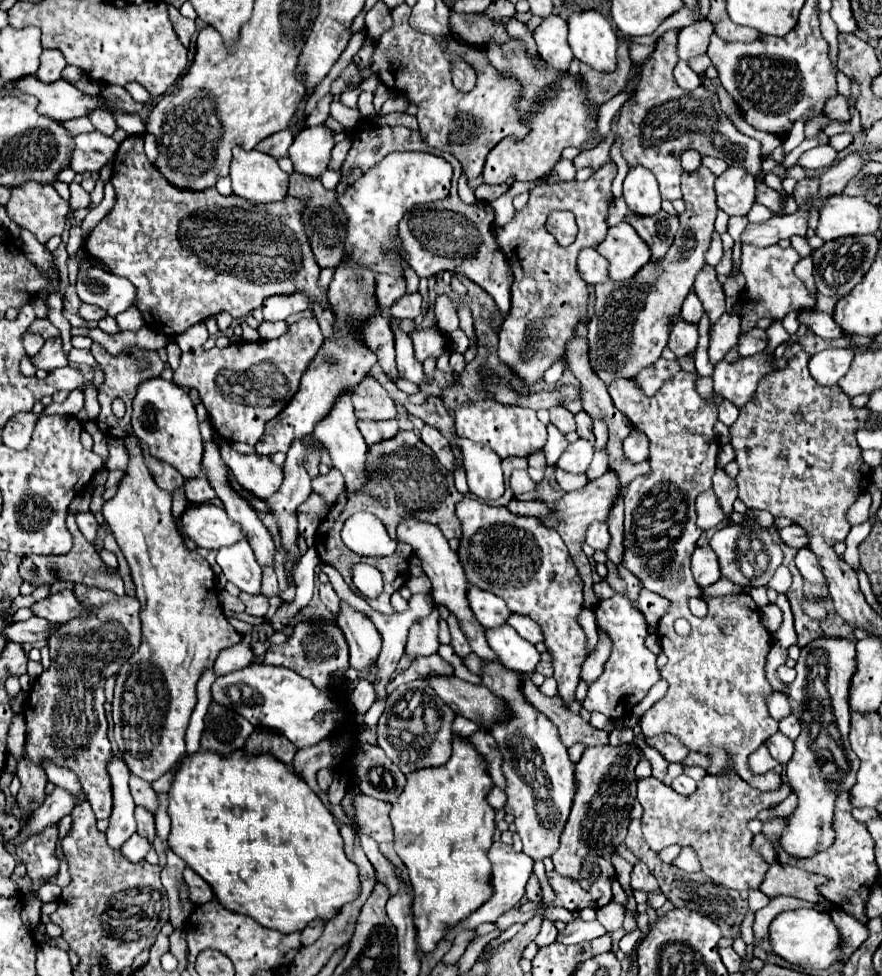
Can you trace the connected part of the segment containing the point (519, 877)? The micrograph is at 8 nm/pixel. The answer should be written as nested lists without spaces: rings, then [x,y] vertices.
[[[494,842],[492,848],[490,848],[490,862],[492,862],[490,886],[492,886],[494,894],[476,912],[472,912],[466,920],[462,920],[454,928],[450,928],[444,938],[454,938],[454,936],[458,936],[464,930],[470,930],[470,928],[480,926],[482,922],[496,922],[506,910],[514,908],[525,895],[525,887],[530,874],[532,874],[532,866],[534,866],[534,862],[530,862],[530,858],[526,858],[526,854],[514,852],[514,848],[508,846],[508,844],[504,844],[504,842]]]

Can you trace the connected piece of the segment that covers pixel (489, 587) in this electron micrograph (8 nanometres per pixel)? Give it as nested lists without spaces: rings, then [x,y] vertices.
[[[464,498],[462,502],[458,502],[456,512],[462,522],[458,558],[462,562],[468,584],[500,596],[512,612],[524,614],[540,624],[544,634],[544,644],[548,648],[548,654],[552,656],[554,678],[558,680],[558,696],[564,700],[564,704],[570,704],[574,700],[574,692],[580,682],[578,678],[580,668],[588,658],[588,636],[578,622],[584,610],[582,578],[574,566],[574,560],[566,550],[566,544],[562,542],[556,530],[544,526],[538,518],[512,514],[506,506],[490,506],[474,498]]]

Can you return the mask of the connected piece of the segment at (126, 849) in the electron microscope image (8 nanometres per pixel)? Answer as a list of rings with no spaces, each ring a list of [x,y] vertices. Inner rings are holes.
[[[140,834],[130,836],[130,838],[122,844],[122,848],[120,848],[122,856],[126,856],[130,862],[140,862],[140,860],[144,860],[144,856],[148,854],[148,850],[150,850],[150,844],[148,844],[146,838],[142,838]]]

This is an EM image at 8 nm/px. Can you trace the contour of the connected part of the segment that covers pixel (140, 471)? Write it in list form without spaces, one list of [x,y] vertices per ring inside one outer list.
[[[130,436],[124,440],[124,448],[128,454],[128,470],[120,480],[114,498],[104,502],[102,514],[110,524],[114,538],[132,570],[136,596],[142,604],[142,644],[116,676],[112,718],[116,744],[132,774],[146,782],[154,782],[186,754],[184,734],[196,706],[196,682],[202,670],[214,666],[220,650],[240,642],[242,634],[230,626],[222,612],[214,572],[206,558],[202,558],[196,550],[188,550],[180,534],[174,534],[172,494],[168,490],[158,490],[150,470],[144,464],[140,440]]]

